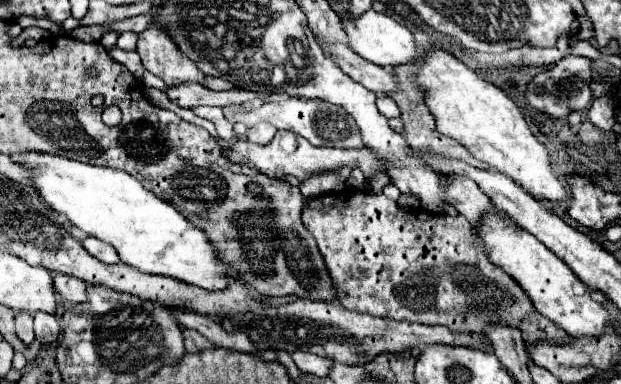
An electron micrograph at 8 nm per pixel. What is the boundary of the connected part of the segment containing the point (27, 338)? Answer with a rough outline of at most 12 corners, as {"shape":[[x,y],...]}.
{"shape":[[16,315],[16,333],[22,343],[34,341],[32,317]]}

